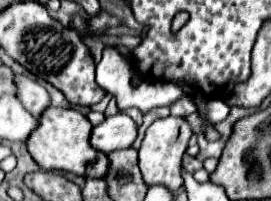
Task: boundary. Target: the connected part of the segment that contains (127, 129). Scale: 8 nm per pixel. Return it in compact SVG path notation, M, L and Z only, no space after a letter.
M118 113L112 117L106 117L104 123L96 125L92 129L92 145L98 151L112 153L116 149L126 149L132 147L132 143L138 137L138 125L132 117L126 113Z

